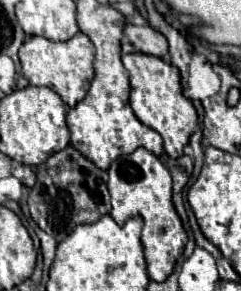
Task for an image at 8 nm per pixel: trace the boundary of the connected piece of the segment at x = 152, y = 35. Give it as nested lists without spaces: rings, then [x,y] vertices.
[[[126,23],[122,35],[122,53],[146,53],[154,57],[164,57],[168,53],[168,41],[162,33],[150,25]]]

